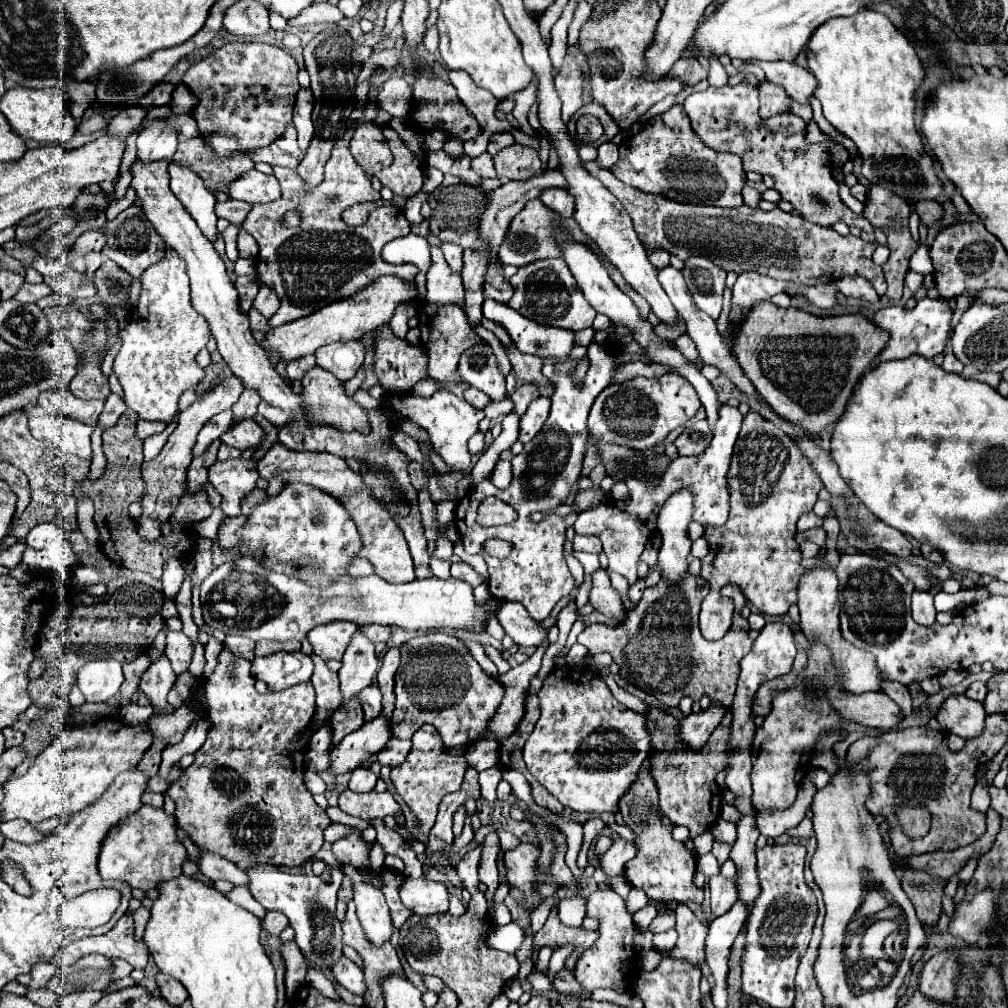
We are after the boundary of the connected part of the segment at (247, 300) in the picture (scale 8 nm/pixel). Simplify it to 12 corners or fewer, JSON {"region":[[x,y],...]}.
{"region":[[239,276],[239,290],[241,310],[251,310],[259,292],[257,280]]}

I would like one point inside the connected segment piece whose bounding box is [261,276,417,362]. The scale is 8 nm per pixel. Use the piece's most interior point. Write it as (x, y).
(348, 319)

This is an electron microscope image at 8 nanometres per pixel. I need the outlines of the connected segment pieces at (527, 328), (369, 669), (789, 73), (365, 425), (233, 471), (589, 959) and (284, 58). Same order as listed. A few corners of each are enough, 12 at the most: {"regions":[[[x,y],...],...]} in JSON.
{"regions":[[[485,300],[483,316],[509,332],[513,346],[563,358],[575,334]],[[353,634],[339,670],[343,702],[377,676],[373,642]],[[753,62],[799,104],[817,80],[795,62]],[[327,370],[303,378],[309,422],[369,434],[363,408]],[[215,462],[209,482],[223,496],[221,510],[239,516],[255,488],[257,462]],[[595,890],[599,938],[577,962],[585,990],[629,986],[635,924],[625,900]],[[229,42],[193,64],[215,156],[269,146],[293,116],[299,66],[279,46]]]}

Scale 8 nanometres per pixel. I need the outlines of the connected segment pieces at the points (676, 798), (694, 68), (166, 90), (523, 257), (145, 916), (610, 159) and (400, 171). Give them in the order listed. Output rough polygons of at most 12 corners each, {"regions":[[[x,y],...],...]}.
{"regions":[[[731,714],[701,752],[653,756],[661,812],[691,838],[719,818]],[[679,58],[671,74],[691,86],[707,78],[701,62]],[[169,82],[157,84],[143,106],[163,106],[171,102],[175,90]],[[529,200],[499,248],[503,264],[561,258],[555,212]],[[139,908],[135,918],[135,938],[141,940],[149,922],[149,910]],[[617,144],[599,146],[597,160],[611,168],[617,162]],[[401,140],[389,142],[395,162],[377,172],[393,194],[415,196],[423,164]]]}

